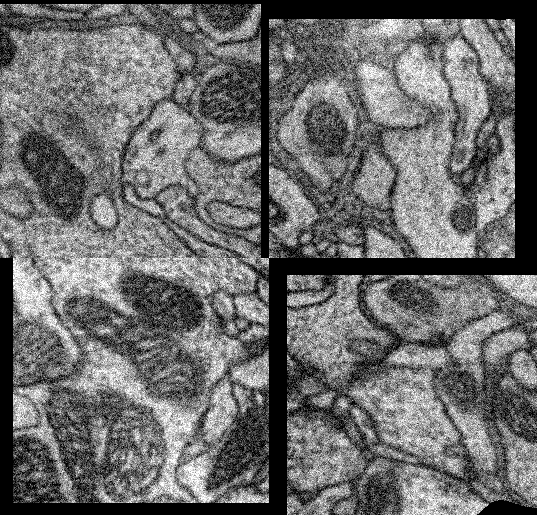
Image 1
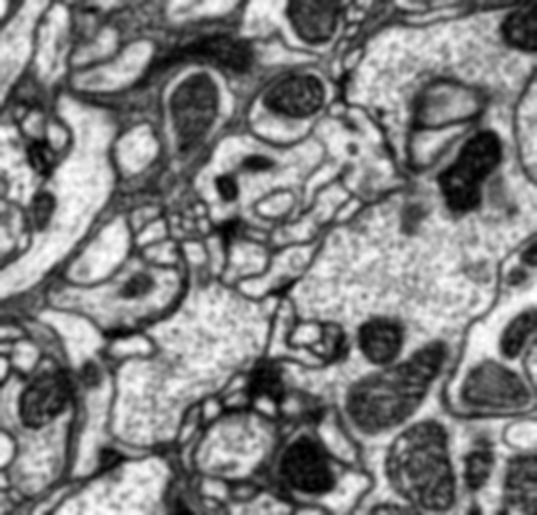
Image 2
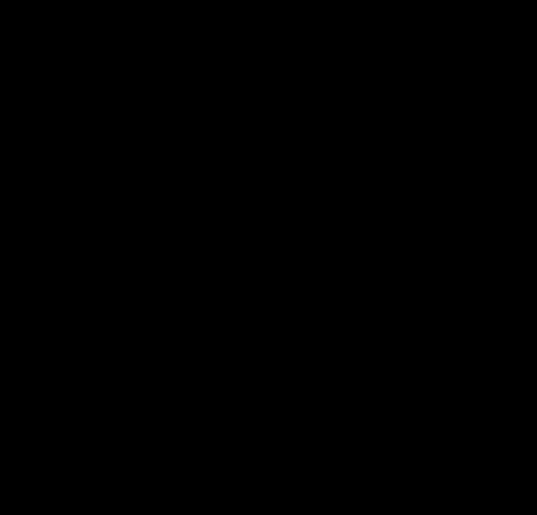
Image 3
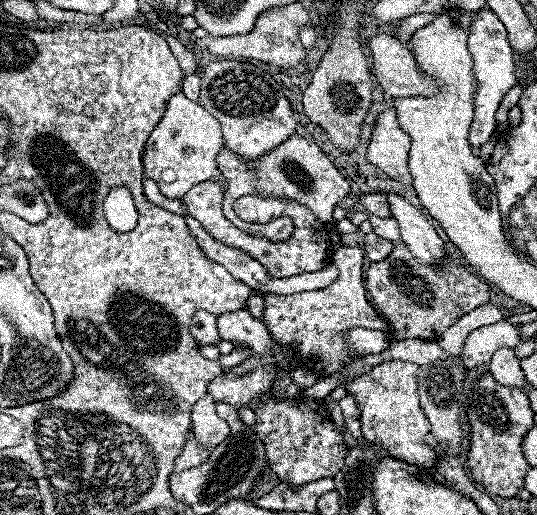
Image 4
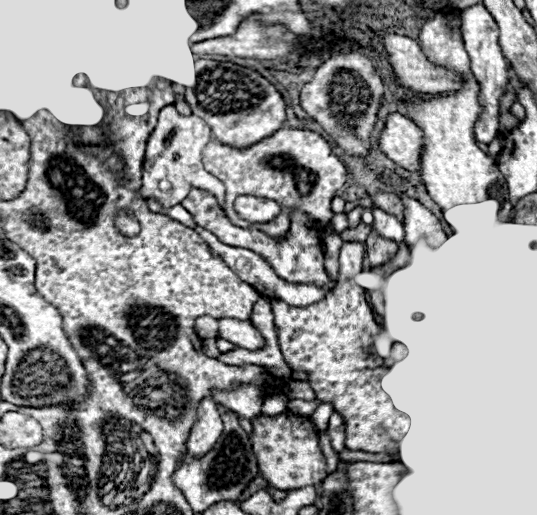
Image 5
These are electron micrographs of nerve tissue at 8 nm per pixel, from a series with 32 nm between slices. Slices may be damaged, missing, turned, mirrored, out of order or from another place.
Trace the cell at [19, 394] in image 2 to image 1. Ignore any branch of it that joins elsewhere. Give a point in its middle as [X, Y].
[531, 423]

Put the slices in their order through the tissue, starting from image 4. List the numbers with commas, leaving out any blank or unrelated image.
4, 1, 5, 2

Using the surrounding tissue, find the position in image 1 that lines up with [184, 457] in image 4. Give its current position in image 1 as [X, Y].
[190, 446]

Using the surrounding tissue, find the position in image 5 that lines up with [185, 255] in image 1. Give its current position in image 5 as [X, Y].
[202, 261]

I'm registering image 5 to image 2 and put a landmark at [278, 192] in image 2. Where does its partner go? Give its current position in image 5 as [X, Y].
[250, 194]

